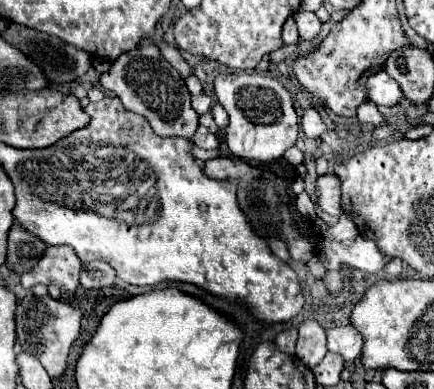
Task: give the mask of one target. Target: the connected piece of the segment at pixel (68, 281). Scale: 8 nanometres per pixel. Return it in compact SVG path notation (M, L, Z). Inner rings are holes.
M47 246L33 270L21 276L21 284L23 288L35 284L57 284L63 292L75 292L79 286L79 272L81 260L71 246Z

